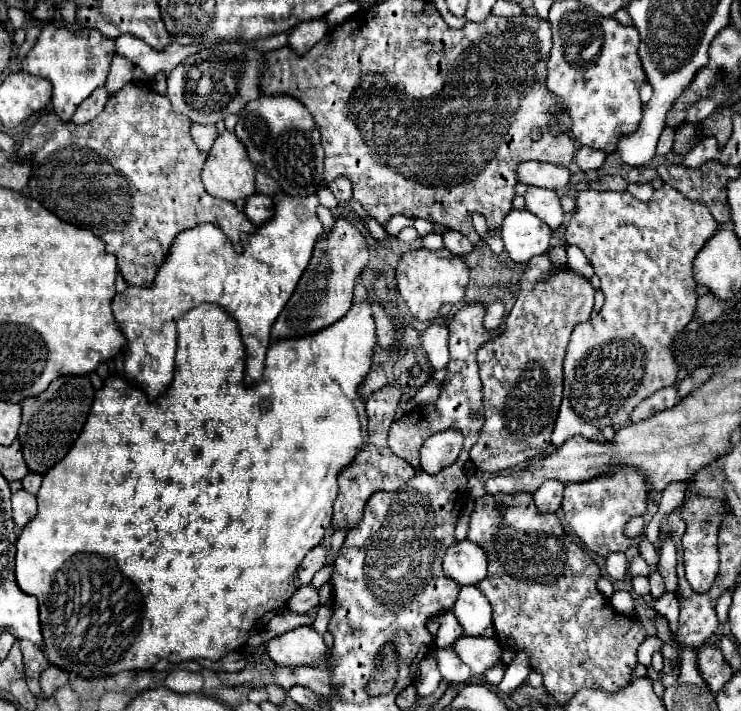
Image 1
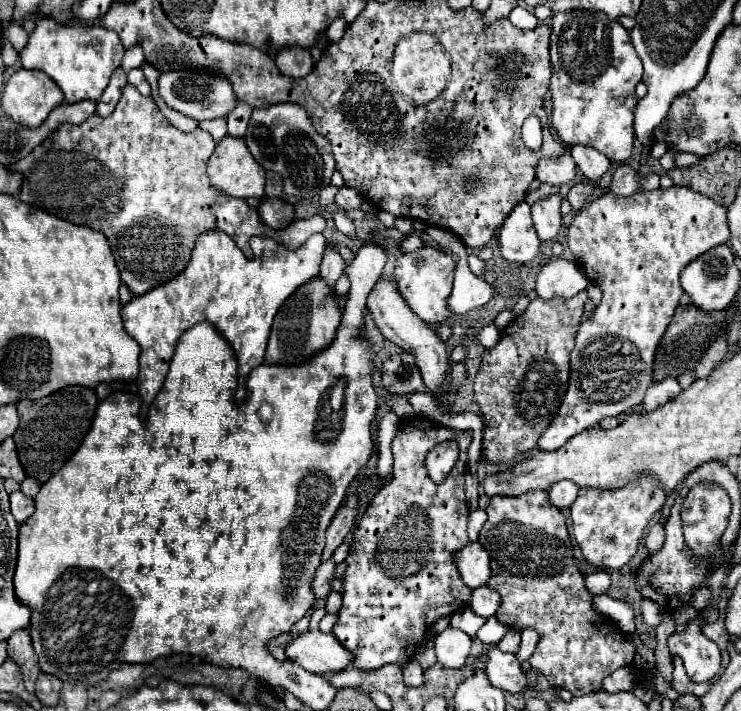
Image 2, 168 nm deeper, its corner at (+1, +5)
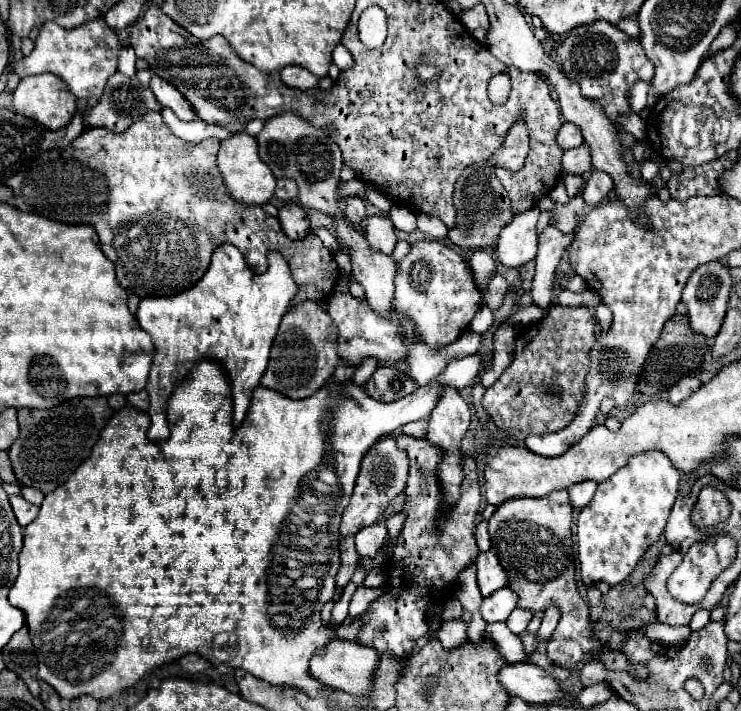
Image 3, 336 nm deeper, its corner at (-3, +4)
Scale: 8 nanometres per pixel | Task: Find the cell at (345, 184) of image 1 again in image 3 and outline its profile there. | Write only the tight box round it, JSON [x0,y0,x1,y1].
[344,197,366,225]

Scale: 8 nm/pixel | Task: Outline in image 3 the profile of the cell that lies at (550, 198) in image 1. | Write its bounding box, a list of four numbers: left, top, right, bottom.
[532,225,574,315]

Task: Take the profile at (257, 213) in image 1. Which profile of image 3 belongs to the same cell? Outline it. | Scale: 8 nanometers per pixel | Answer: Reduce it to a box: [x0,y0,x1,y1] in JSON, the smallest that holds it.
[278,203,310,239]

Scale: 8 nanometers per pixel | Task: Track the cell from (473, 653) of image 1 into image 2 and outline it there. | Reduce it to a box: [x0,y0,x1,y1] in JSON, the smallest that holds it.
[486,648,526,692]

